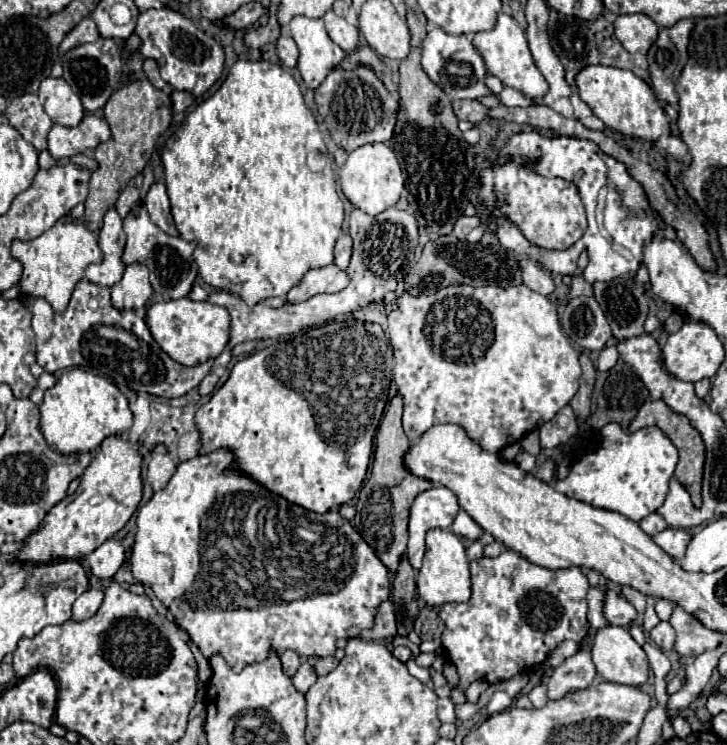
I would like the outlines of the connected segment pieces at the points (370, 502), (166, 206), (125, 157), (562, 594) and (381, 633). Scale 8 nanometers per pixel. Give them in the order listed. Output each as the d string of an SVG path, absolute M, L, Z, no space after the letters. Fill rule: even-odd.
M395 396L389 402L389 408L385 410L383 420L379 424L379 430L375 436L375 460L373 460L371 478L359 492L357 514L353 518L355 530L375 550L377 558L389 568L391 574L397 572L397 566L405 554L409 508L417 494L433 486L431 482L409 474L403 466L403 454L409 446L409 438L403 434L403 428L401 428L401 412L403 412L403 400Z
M157 182L151 186L149 194L145 196L143 200L145 208L149 210L151 214L151 220L167 234L171 236L179 236L179 230L175 228L173 224L173 216L171 216L171 204L169 204L169 196L167 196L167 190L165 190L165 184Z
M135 80L123 88L119 88L105 104L103 108L105 120L111 126L111 138L113 146L97 146L95 148L95 160L99 160L99 170L91 174L89 180L89 196L85 200L85 226L99 234L99 228L103 226L105 212L115 204L119 198L119 192L127 186L131 178L135 178L147 164L155 140L161 132L165 132L171 124L171 98L167 92L157 90L149 80Z
M505 550L495 558L481 556L471 562L471 584L473 594L465 604L445 604L439 612L445 622L445 630L441 636L441 646L455 664L459 672L459 688L453 690L451 700L455 704L465 702L465 690L475 680L485 680L489 684L503 682L521 674L529 668L541 666L549 652L553 652L563 640L583 640L589 624L587 624L587 588L589 582L579 568L563 568L551 570L537 564L531 564L521 554L513 550Z
M381 602L377 608L375 624L369 630L361 632L363 640L379 640L379 638L393 638L397 634L397 620L395 620L395 610L393 602Z

